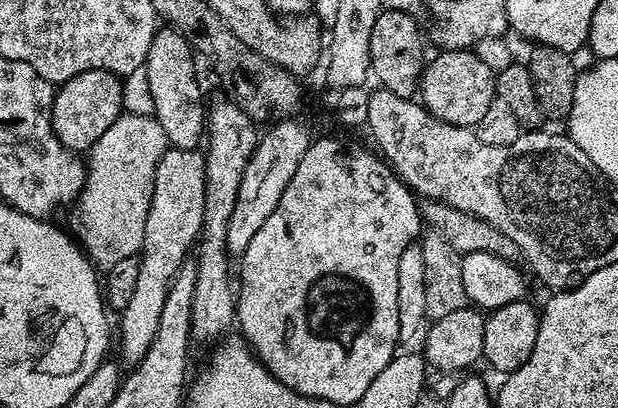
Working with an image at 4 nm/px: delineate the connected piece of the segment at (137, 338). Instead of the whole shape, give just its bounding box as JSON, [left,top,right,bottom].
[119,146,205,366]

